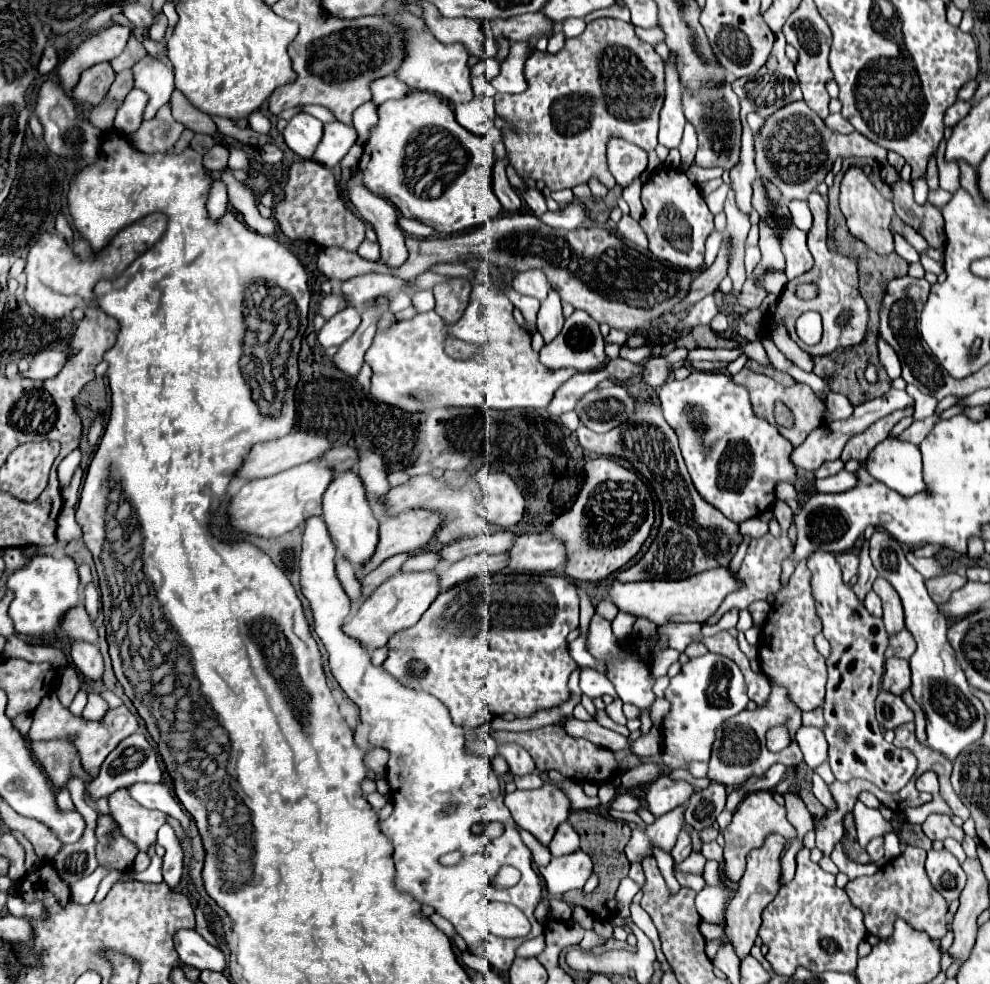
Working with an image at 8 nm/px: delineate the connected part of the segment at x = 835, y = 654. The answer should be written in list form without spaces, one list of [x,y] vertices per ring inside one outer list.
[[[813,553],[809,555],[809,569],[813,573],[813,593],[819,609],[819,617],[823,621],[823,635],[831,643],[831,655],[827,659],[829,669],[829,681],[827,681],[827,693],[823,703],[823,715],[825,715],[825,739],[829,743],[829,765],[837,781],[847,783],[855,777],[867,779],[875,783],[881,791],[897,793],[903,789],[903,785],[909,783],[917,769],[917,761],[907,749],[897,749],[893,743],[887,743],[883,739],[881,727],[875,719],[875,697],[879,693],[879,683],[885,669],[885,649],[887,649],[887,631],[879,617],[873,617],[863,601],[857,599],[853,589],[843,583],[841,569],[833,553]]]

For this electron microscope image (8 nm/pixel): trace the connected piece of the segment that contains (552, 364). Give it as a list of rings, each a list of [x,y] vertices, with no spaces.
[[[575,311],[565,321],[563,331],[559,333],[559,337],[555,341],[551,341],[551,345],[545,345],[539,351],[539,361],[549,369],[571,367],[575,371],[595,371],[607,361],[603,345],[605,345],[605,339],[599,333],[599,323],[587,311]]]

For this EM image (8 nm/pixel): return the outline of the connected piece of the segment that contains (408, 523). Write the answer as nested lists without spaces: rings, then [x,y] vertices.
[[[415,509],[411,513],[401,513],[401,517],[393,517],[391,521],[383,521],[379,525],[377,549],[371,559],[357,569],[357,577],[367,575],[391,555],[409,553],[425,547],[439,529],[441,519],[443,517],[437,511]]]

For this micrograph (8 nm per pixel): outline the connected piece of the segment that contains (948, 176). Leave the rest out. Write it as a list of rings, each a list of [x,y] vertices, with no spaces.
[[[943,138],[940,142],[937,153],[937,165],[939,170],[939,187],[949,191],[949,193],[955,193],[961,183],[959,183],[959,175],[961,175],[961,169],[957,163],[947,163],[945,161],[945,149],[946,149],[946,140]]]

